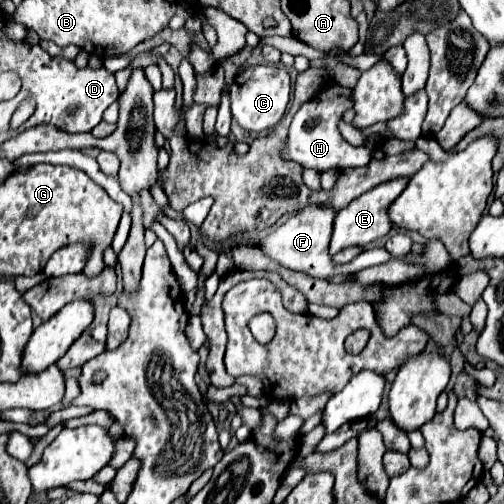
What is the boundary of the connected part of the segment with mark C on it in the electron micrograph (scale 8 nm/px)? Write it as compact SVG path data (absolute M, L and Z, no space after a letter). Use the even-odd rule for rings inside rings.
M259 65L253 71L253 77L239 85L233 83L229 89L231 95L231 115L237 119L237 123L253 133L261 133L265 129L275 127L281 117L285 115L287 103L289 103L289 93L291 93L291 81L289 81L289 73L285 67L281 65Z

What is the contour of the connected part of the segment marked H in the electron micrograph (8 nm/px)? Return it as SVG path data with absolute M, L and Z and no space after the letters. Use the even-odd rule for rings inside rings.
M327 83L325 89L311 101L307 101L293 117L293 123L289 127L289 137L285 143L285 149L281 151L283 159L299 163L303 169L315 169L315 171L329 171L329 169L353 169L353 167L365 167L371 161L371 149L375 143L379 143L379 135L371 137L371 143L365 147L353 147L349 145L339 129L337 121L343 117L347 109L351 109L353 97L351 89L343 89L337 83Z

